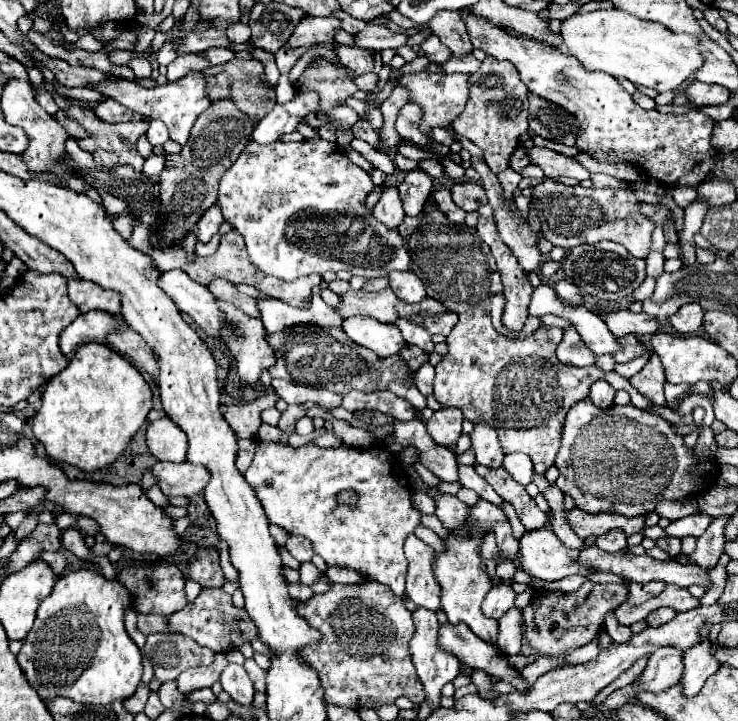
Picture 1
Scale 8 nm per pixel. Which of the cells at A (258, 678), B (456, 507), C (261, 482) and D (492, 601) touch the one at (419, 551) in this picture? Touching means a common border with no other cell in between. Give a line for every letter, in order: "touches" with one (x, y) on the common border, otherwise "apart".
A: apart
B: apart
C: touches (406, 561)
D: apart

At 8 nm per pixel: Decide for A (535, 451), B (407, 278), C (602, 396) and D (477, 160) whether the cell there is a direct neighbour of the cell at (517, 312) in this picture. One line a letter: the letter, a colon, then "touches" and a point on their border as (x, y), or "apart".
A: touches (492, 257)
B: apart
C: apart
D: touches (508, 245)

